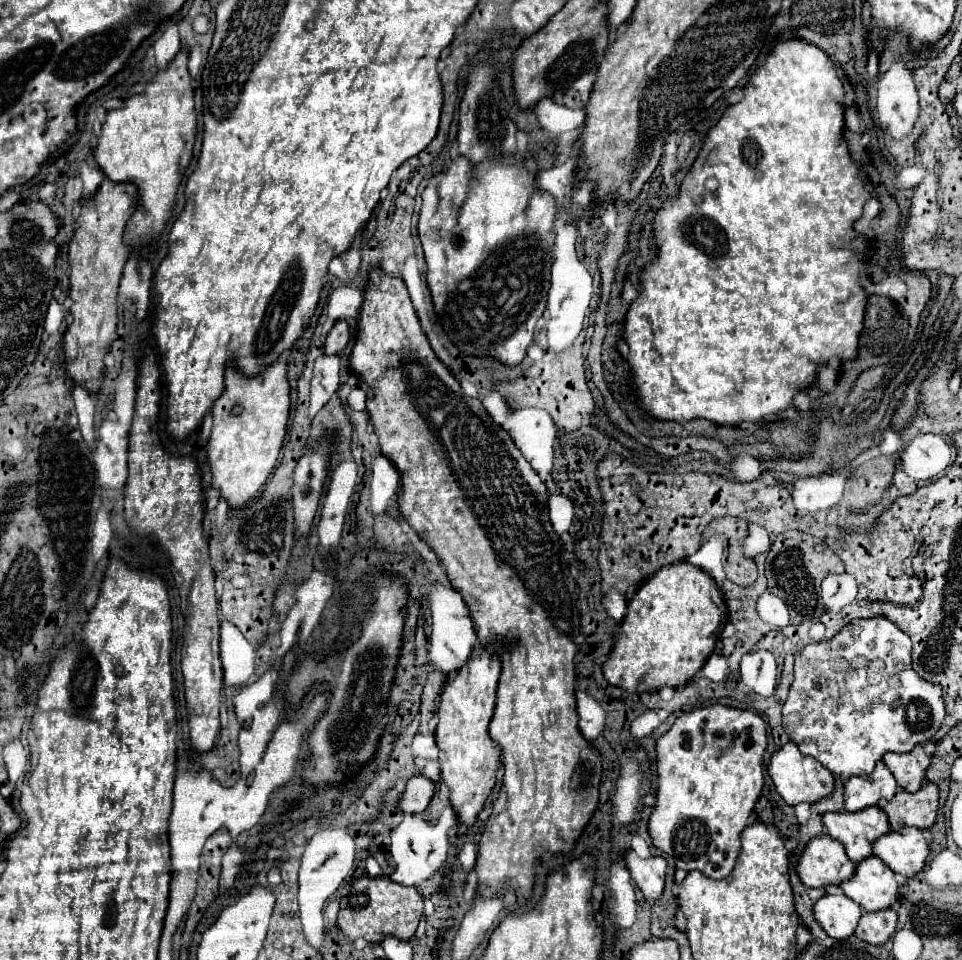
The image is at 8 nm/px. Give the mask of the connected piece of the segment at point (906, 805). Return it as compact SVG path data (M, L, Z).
M933 783L921 785L917 793L899 791L895 799L877 803L889 819L891 829L901 829L905 825L917 827L917 829L929 829L935 823L937 809L939 809L939 789Z

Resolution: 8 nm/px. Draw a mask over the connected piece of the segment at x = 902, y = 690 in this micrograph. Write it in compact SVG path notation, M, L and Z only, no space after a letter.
M873 617L873 619L855 619L851 621L847 627L843 627L833 639L829 641L819 641L819 643L811 643L807 645L797 657L795 657L795 679L791 683L789 689L789 697L783 705L783 715L785 715L785 723L783 729L785 733L791 737L791 741L797 743L799 751L803 755L811 755L815 757L823 767L827 767L833 775L839 777L851 777L851 775L863 775L873 771L875 763L883 759L883 755L887 751L895 751L895 753L907 753L911 751L915 745L923 745L925 741L929 741L939 725L943 723L945 717L945 703L943 703L943 695L941 695L941 687L935 687L933 683L923 681L911 667L911 639L907 633L903 633L901 629L897 629L889 619L885 617Z

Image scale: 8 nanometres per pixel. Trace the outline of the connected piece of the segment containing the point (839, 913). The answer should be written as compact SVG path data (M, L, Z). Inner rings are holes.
M825 895L813 905L813 915L833 939L847 939L863 915L861 907L845 895Z

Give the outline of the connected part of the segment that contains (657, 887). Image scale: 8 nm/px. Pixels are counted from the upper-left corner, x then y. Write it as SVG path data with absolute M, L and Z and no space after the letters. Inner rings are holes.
M627 849L623 861L631 873L631 879L637 883L637 887L643 891L643 895L653 901L659 899L663 893L663 885L665 885L667 861L659 855L641 859L641 857L637 857L637 853L633 849Z

